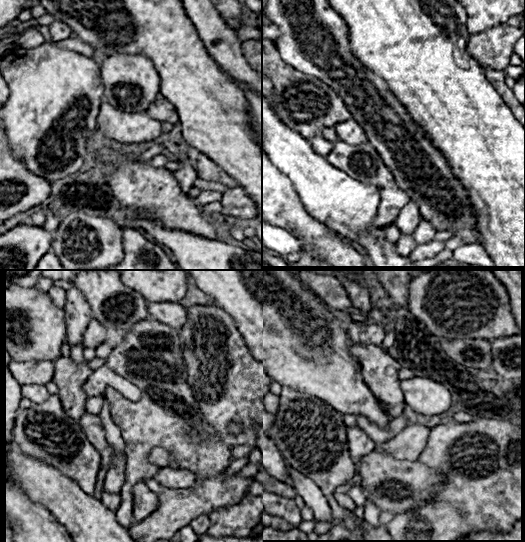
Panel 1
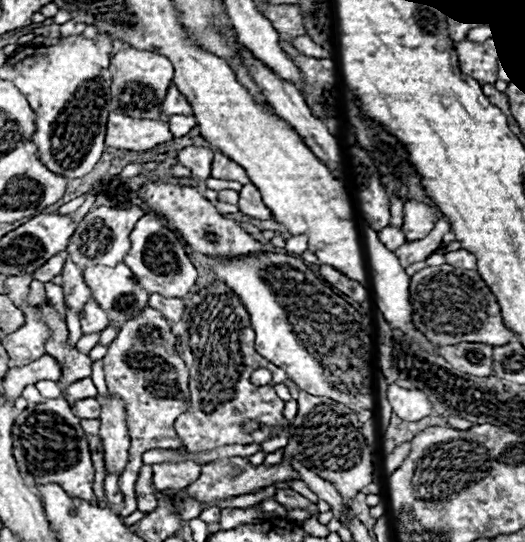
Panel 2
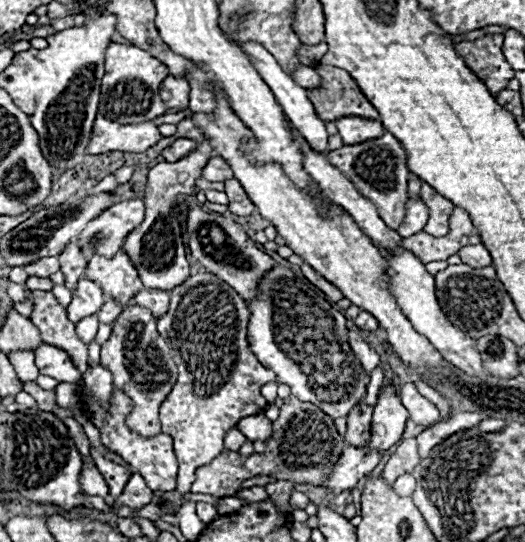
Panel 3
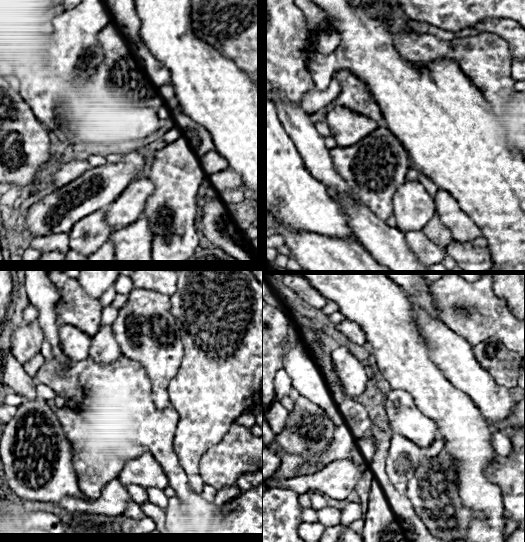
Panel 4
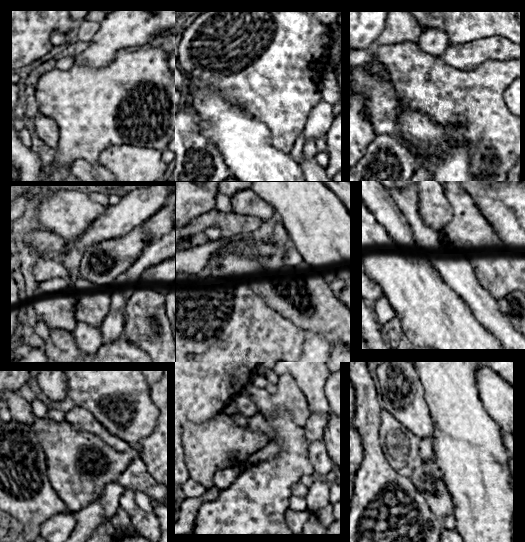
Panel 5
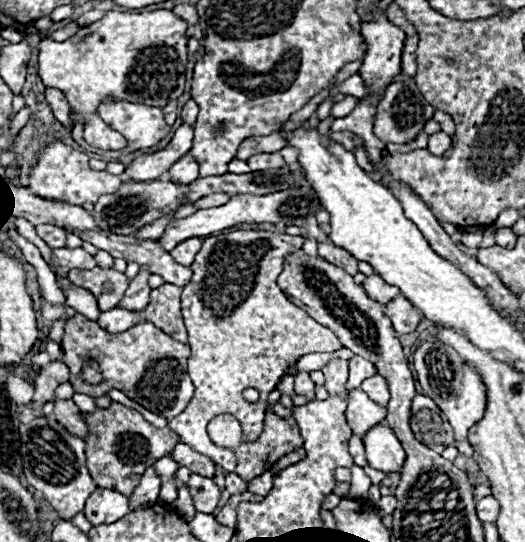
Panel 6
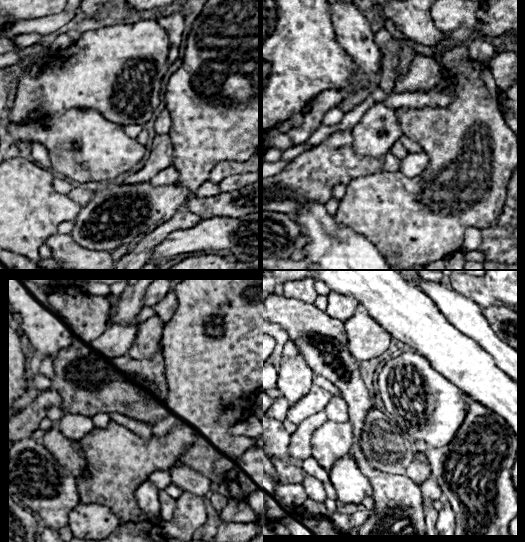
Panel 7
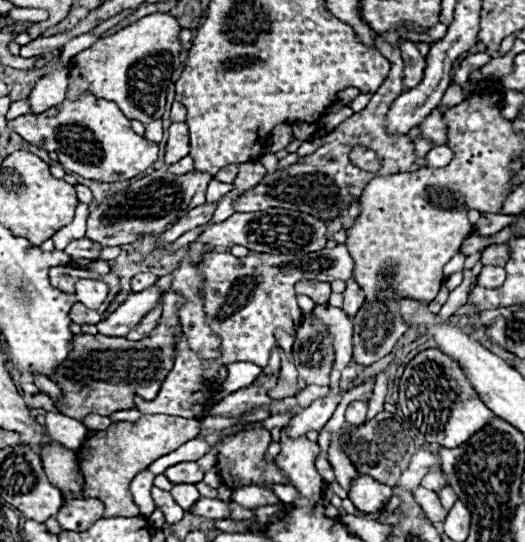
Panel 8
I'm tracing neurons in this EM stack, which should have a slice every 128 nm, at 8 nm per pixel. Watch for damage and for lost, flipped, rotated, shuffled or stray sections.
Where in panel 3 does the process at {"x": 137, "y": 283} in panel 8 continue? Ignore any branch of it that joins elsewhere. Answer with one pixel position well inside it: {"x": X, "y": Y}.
{"x": 156, "y": 246}

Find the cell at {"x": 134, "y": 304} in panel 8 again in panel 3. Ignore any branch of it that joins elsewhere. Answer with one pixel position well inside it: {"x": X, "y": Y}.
{"x": 53, "y": 362}

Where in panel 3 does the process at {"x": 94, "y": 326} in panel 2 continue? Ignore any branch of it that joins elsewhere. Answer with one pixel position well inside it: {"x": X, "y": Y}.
{"x": 88, "y": 298}

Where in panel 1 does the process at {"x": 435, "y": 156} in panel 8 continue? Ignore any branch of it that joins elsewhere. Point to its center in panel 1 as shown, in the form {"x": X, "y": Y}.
{"x": 407, "y": 245}

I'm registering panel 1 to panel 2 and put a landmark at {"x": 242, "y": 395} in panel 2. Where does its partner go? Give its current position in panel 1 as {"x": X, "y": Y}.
{"x": 233, "y": 396}

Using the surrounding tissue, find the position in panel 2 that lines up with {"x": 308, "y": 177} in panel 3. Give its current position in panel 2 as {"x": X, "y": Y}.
{"x": 330, "y": 175}

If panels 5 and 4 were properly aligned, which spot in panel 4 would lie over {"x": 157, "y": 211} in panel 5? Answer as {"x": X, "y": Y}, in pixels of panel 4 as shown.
{"x": 148, "y": 173}

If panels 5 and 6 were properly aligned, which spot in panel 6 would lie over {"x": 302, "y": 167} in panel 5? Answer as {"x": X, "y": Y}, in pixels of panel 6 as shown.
{"x": 327, "y": 122}

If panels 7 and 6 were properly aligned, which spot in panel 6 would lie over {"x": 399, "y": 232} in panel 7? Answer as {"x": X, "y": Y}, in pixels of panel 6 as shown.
{"x": 432, "y": 204}

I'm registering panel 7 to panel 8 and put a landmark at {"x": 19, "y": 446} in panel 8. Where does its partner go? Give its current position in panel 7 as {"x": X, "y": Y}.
{"x": 34, "y": 447}

